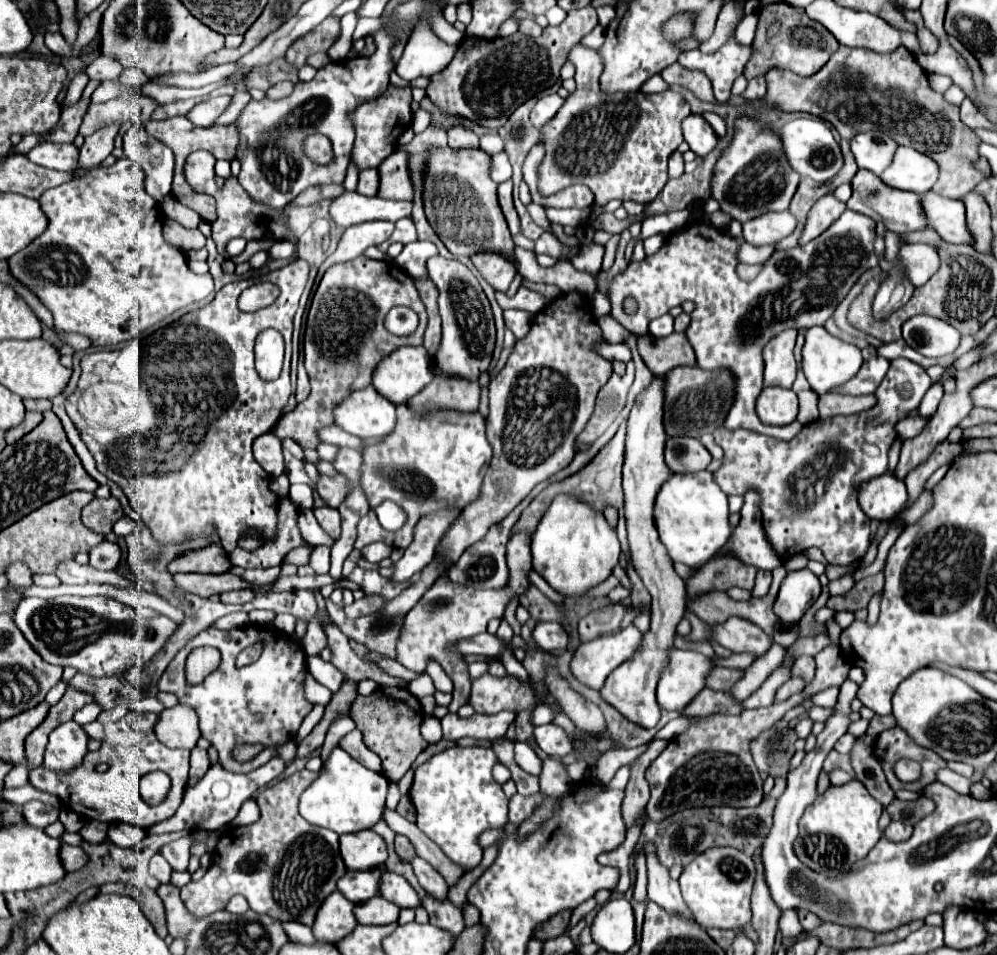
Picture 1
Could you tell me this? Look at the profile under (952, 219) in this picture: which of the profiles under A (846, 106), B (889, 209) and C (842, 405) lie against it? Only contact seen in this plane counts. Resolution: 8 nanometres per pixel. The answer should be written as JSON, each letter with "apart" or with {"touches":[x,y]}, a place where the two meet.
{"A":{"touches":[944,196]},"B":{"touches":[926,211]},"C":"apart"}

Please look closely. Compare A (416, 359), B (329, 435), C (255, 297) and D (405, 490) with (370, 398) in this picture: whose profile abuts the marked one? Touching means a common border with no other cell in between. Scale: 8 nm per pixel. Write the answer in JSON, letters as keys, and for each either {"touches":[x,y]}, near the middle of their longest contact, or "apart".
{"A":{"touches":[383,396]},"B":{"touches":[350,433]},"C":"apart","D":{"touches":[392,429]}}

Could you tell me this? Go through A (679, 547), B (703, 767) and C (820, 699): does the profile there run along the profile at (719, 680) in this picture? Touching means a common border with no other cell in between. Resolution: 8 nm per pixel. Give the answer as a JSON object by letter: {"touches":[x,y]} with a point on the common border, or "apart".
{"A":"apart","B":"apart","C":"apart"}

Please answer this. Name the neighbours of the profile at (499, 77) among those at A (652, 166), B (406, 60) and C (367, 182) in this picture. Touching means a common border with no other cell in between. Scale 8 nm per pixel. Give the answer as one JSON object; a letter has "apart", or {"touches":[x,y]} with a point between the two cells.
{"A":{"touches":[570,50]},"B":{"touches":[448,63]},"C":"apart"}

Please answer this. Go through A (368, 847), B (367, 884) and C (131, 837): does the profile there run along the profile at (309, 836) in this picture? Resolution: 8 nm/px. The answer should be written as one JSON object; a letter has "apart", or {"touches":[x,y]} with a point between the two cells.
{"A":{"touches":[340,854]},"B":{"touches":[340,878]},"C":"apart"}

